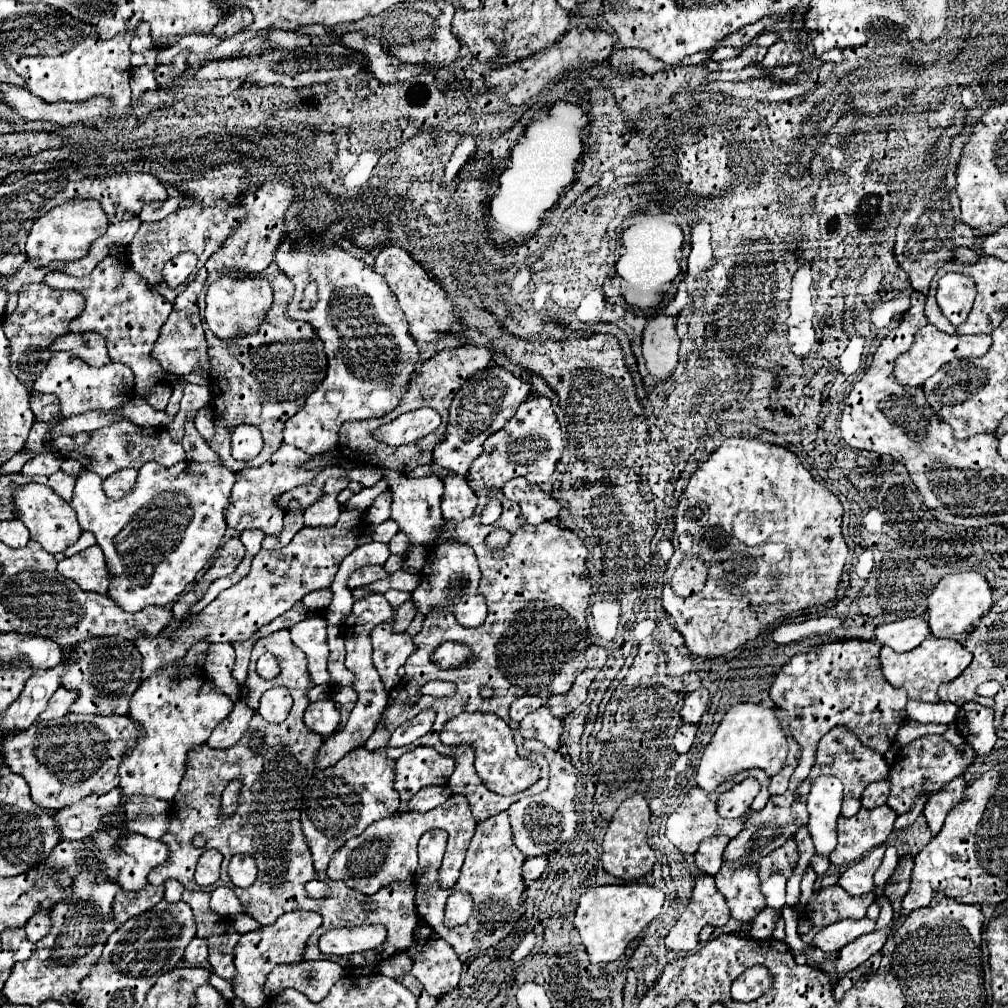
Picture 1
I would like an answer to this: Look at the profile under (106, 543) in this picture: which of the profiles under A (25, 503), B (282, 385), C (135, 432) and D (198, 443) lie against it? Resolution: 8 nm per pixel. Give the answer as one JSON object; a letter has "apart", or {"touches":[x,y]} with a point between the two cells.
{"A":{"touches":[76,516]},"B":{"touches":[227,467]},"C":{"touches":[160,463]},"D":{"touches":[202,461]}}

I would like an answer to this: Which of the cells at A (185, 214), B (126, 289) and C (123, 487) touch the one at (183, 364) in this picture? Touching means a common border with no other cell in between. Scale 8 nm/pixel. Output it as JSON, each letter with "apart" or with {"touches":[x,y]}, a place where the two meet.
{"A":{"touches":[180,293]},"B":{"touches":[157,340]},"C":"apart"}

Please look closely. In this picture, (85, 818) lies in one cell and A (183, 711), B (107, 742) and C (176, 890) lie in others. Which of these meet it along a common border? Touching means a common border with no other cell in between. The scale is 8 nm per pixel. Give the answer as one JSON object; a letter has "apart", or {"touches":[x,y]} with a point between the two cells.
{"A":{"touches":[121,793]},"B":{"touches":[85,798]},"C":"apart"}

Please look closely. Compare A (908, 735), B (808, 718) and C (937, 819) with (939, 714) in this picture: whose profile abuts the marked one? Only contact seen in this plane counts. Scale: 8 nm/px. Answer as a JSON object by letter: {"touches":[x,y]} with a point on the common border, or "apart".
{"A":{"touches":[926,722]},"B":{"touches":[906,709]},"C":"apart"}

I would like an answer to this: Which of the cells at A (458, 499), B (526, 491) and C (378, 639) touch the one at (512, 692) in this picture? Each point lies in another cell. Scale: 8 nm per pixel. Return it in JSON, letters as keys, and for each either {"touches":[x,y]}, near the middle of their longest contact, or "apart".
{"A":{"touches":[468,517]},"B":{"touches":[520,511]},"C":{"touches":[413,652]}}

